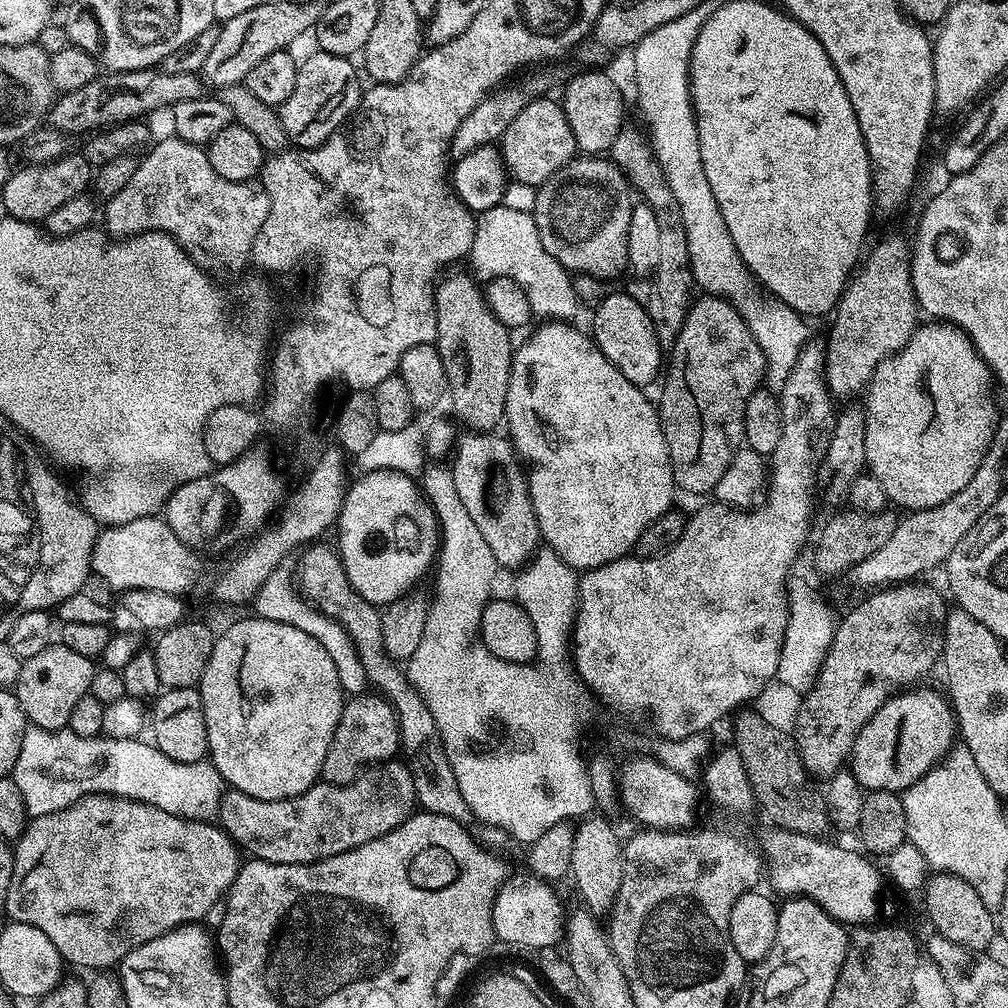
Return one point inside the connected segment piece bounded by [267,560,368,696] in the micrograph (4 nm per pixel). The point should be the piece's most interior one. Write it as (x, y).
(331, 635)

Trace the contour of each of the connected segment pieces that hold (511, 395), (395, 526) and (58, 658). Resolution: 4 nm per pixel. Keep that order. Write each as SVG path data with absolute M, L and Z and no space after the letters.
M544 322L541 324L544 325L521 348L519 345L515 349L512 358L510 386L507 390L506 410L504 411L506 432L519 459L524 462L529 460L532 463L532 472L530 468L527 473L528 493L536 511L536 521L540 527L543 541L559 553L562 559L575 570L606 566L610 562L622 560L629 555L635 549L642 530L646 530L646 526L650 526L650 522L654 522L673 507L672 499L678 496L678 489L670 460L670 450L666 444L666 434L662 430L657 405L653 401L651 404L647 394L644 393L647 391L641 385L630 382L630 378L626 378L626 374L622 374L622 370L618 370L618 366L614 366L614 362L610 362L610 358L606 358L606 354L602 354L602 350L587 331L579 332L578 329L571 328L573 325L568 322Z
M378 470L377 472L365 472L359 477L361 480L353 479L346 495L344 495L344 505L340 511L340 519L338 521L338 529L340 528L340 544L338 543L338 551L340 553L340 561L346 570L346 578L350 578L350 582L354 586L354 590L358 590L358 594L362 594L362 598L366 598L366 602L377 606L387 606L397 600L399 596L405 595L417 587L416 584L424 576L424 571L428 567L433 567L434 561L438 556L438 525L436 515L432 513L432 507L425 500L424 493L421 491L421 485L415 479L401 472L394 470Z
M53 642L46 650L34 654L34 658L23 661L14 691L29 725L51 732L67 729L78 698L89 695L93 671L93 661L59 642Z

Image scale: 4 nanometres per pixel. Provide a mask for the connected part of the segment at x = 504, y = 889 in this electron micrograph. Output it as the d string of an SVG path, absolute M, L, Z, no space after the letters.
M535 874L509 875L496 892L492 907L492 925L499 943L513 944L516 948L539 950L559 945L566 932L566 911L560 905L551 883Z

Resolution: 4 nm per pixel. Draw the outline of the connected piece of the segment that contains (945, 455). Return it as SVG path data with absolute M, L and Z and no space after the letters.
M924 322L916 329L916 333L902 346L902 350L894 356L887 356L876 368L875 375L866 390L868 404L863 405L864 417L866 418L866 468L878 482L882 482L882 490L886 490L889 501L897 509L904 508L908 512L917 512L930 506L938 506L946 502L946 498L954 498L970 478L974 478L974 470L982 466L982 458L988 453L988 447L992 441L992 436L996 433L998 423L998 411L996 412L996 400L992 397L992 388L988 383L993 383L994 377L988 364L976 352L972 340L960 328L955 328L953 324L943 322Z

